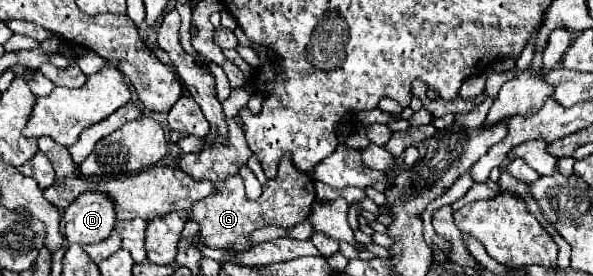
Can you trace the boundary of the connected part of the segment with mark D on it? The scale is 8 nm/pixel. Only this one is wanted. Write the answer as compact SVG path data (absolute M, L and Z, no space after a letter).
M82 193L64 213L68 243L90 245L110 237L116 227L116 207L108 193Z

